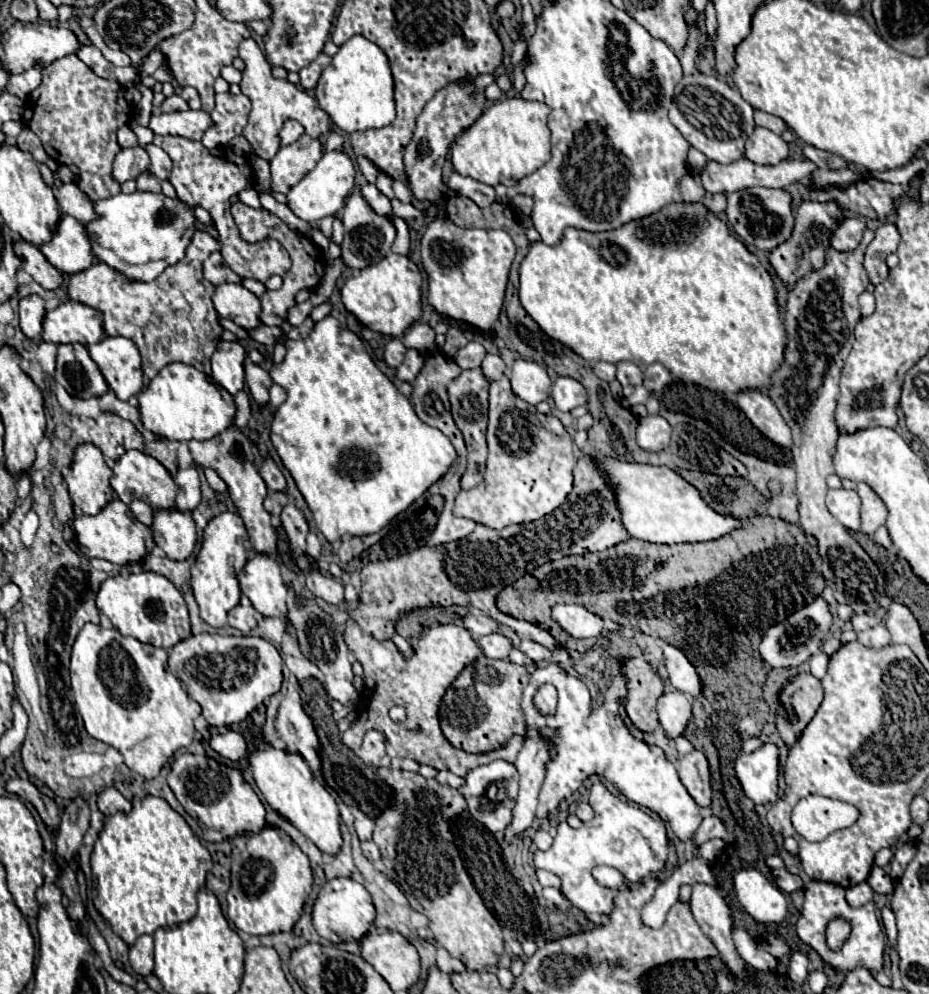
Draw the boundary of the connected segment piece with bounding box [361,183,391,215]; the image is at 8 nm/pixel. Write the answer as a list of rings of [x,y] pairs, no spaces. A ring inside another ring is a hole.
[[[371,183],[363,185],[363,187],[361,187],[361,193],[363,193],[363,197],[369,201],[369,205],[371,205],[377,213],[381,213],[381,215],[391,213],[391,201],[389,201],[389,197],[385,197],[375,185],[371,185]]]

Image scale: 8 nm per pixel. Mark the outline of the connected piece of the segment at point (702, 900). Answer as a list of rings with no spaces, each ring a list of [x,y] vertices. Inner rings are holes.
[[[695,883],[689,905],[691,905],[691,913],[697,921],[697,925],[715,943],[721,959],[727,963],[731,973],[737,977],[743,977],[745,961],[741,961],[741,957],[733,945],[731,911],[729,911],[725,899],[721,897],[721,893],[713,885]]]

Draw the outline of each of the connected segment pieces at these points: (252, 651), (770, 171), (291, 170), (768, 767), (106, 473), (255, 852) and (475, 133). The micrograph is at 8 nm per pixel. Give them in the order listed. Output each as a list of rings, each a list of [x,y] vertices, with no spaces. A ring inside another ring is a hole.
[[[207,633],[191,635],[169,649],[169,669],[181,681],[189,697],[201,705],[201,715],[207,719],[207,723],[215,727],[243,721],[259,703],[265,701],[265,697],[271,697],[273,693],[277,693],[283,681],[283,673],[281,673],[283,661],[279,651],[273,647],[273,643],[261,637],[251,637],[251,635],[241,635],[241,637],[207,635]]]
[[[741,157],[741,161],[729,163],[729,165],[717,165],[715,161],[709,161],[701,173],[701,181],[705,185],[705,189],[709,193],[735,193],[735,191],[743,191],[749,187],[771,187],[771,189],[781,189],[793,181],[799,181],[803,185],[807,185],[811,171],[815,169],[815,165],[811,161],[781,161],[779,165],[773,167],[763,167],[763,165],[755,165],[749,159]]]
[[[303,133],[295,143],[281,147],[271,159],[271,183],[279,193],[287,193],[297,185],[309,171],[315,169],[323,157],[323,145],[319,139]]]
[[[771,743],[761,745],[751,755],[741,755],[735,761],[735,773],[743,793],[755,805],[777,801],[777,775],[779,775],[779,749]]]
[[[93,443],[75,447],[71,475],[65,475],[65,483],[73,503],[85,515],[97,515],[113,499],[113,489],[109,485],[111,475],[111,469],[103,461],[103,453]]]
[[[264,826],[247,837],[247,847],[233,849],[231,889],[227,893],[227,915],[237,929],[249,935],[291,931],[299,921],[303,903],[311,893],[313,875],[307,855],[276,827]],[[289,867],[289,869],[287,869]]]
[[[507,97],[493,103],[467,131],[455,139],[455,145],[451,147],[455,171],[491,187],[499,183],[515,185],[521,177],[537,171],[549,159],[549,129],[545,125],[547,115],[547,105],[525,101],[521,97]]]

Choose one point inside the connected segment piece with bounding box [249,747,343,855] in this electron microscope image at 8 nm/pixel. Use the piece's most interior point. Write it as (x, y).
(283, 777)

